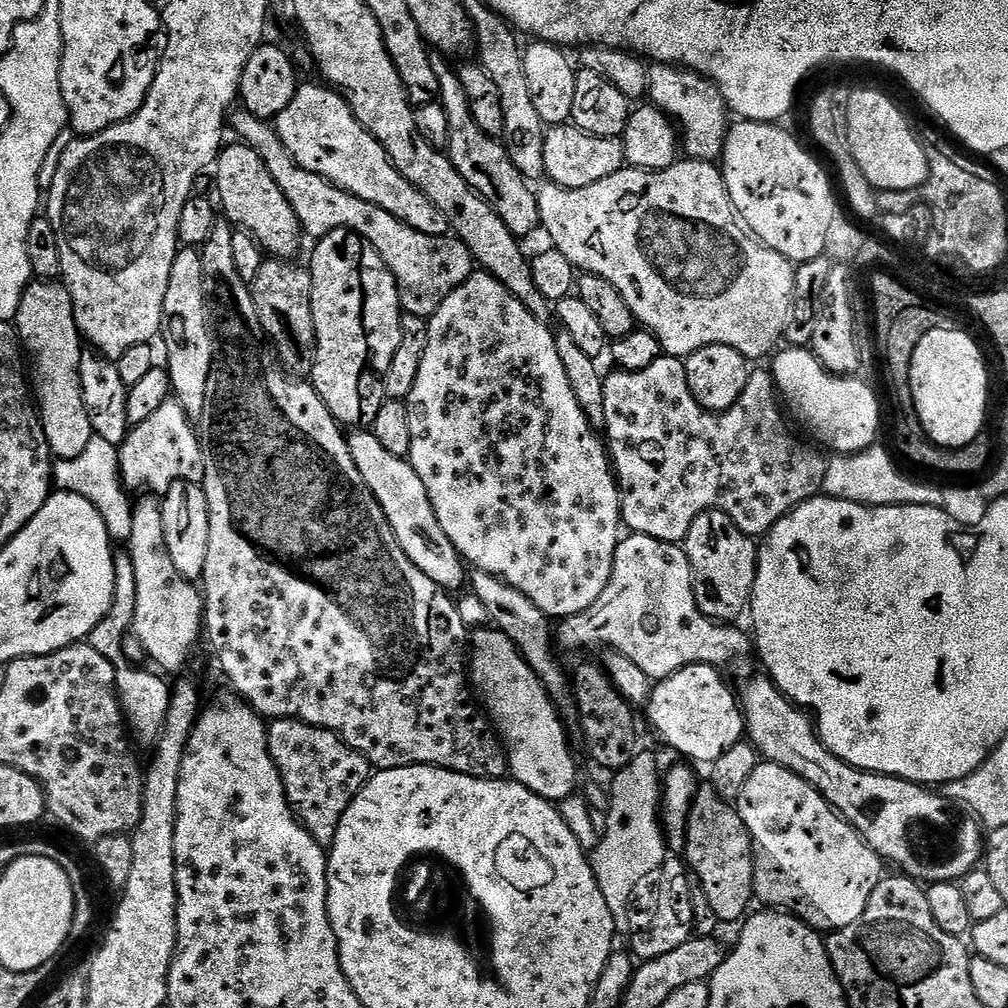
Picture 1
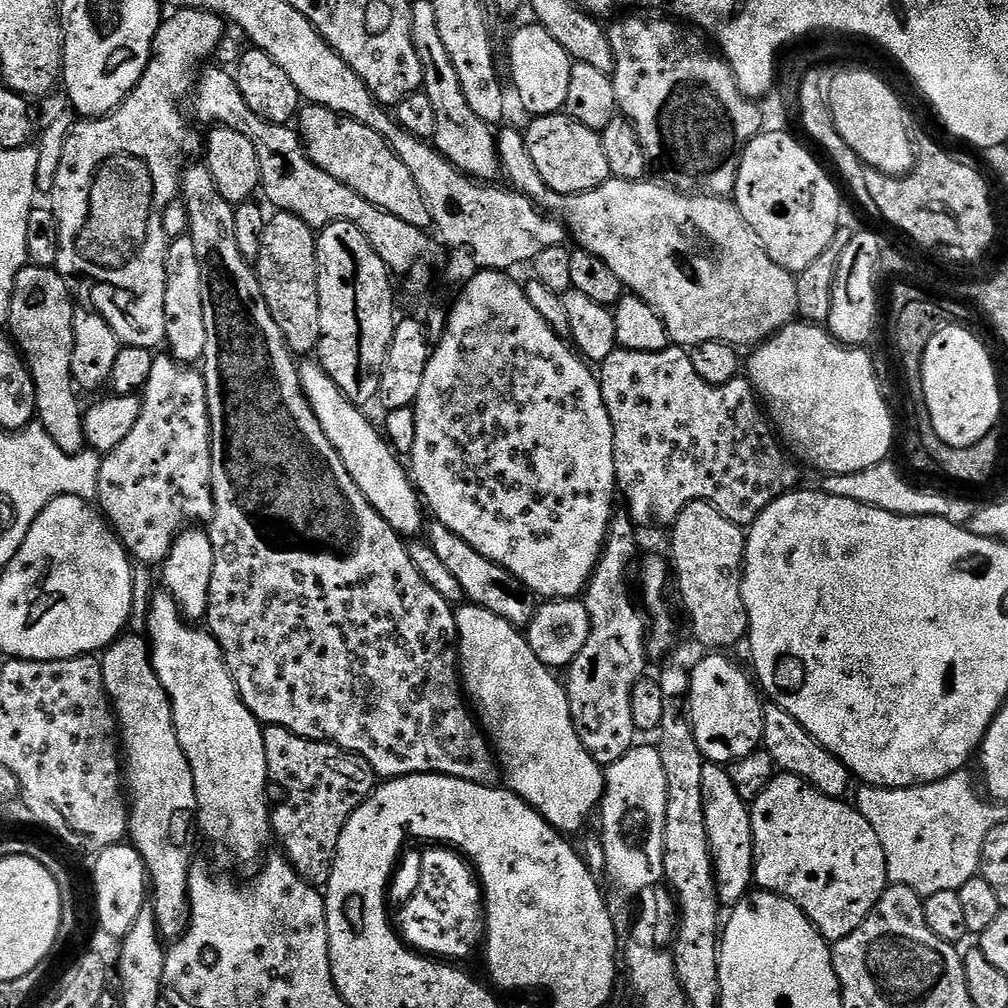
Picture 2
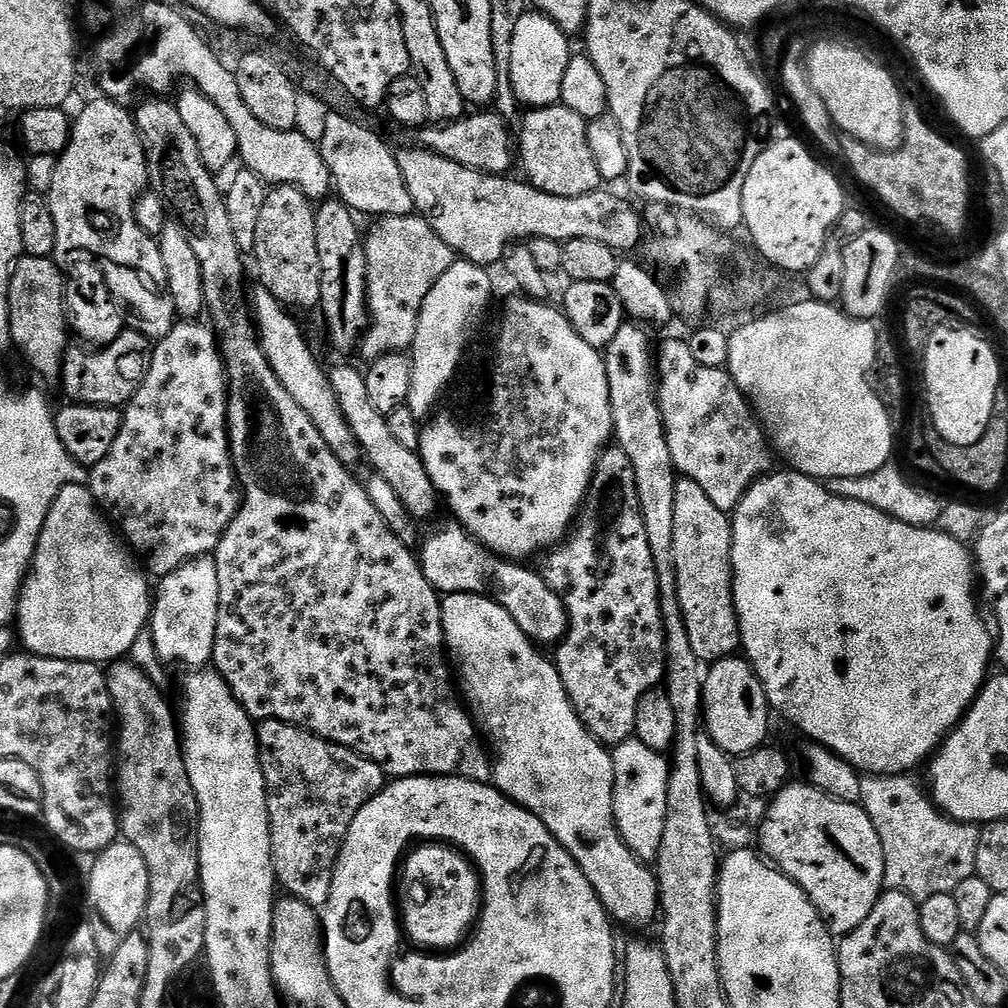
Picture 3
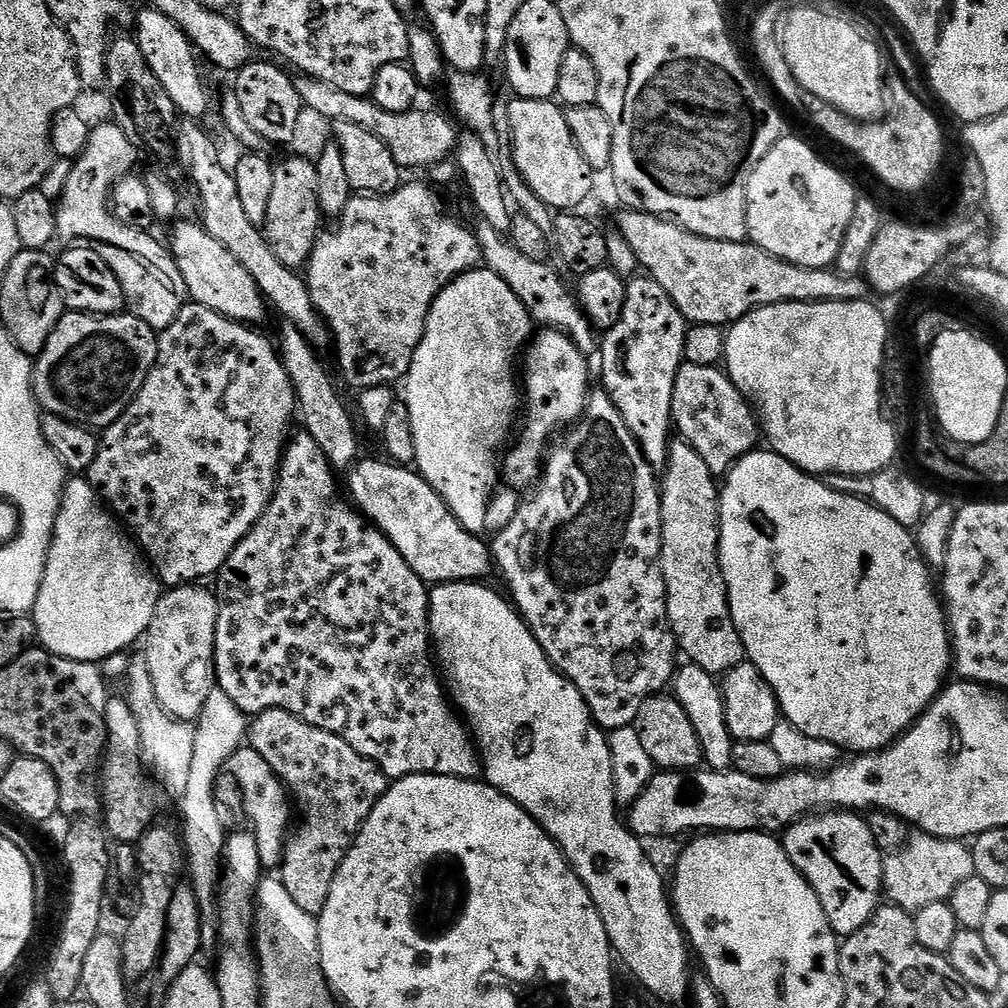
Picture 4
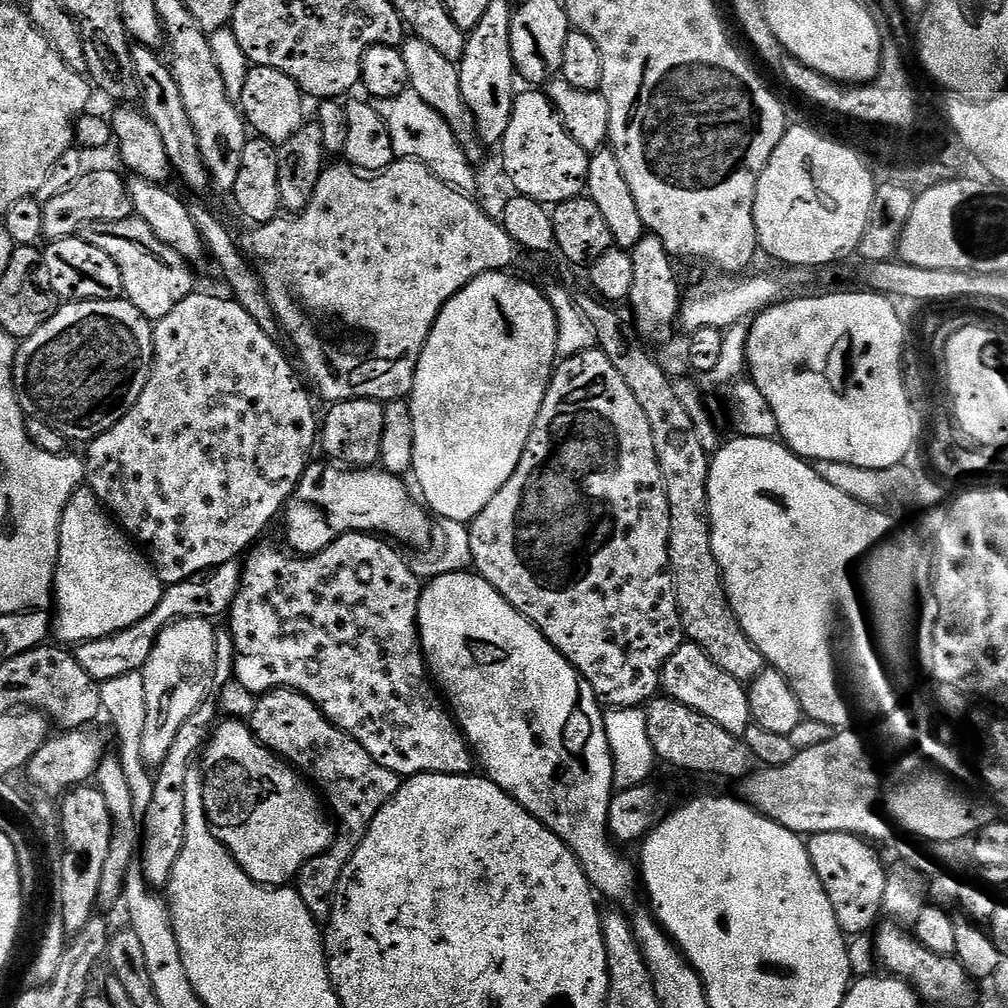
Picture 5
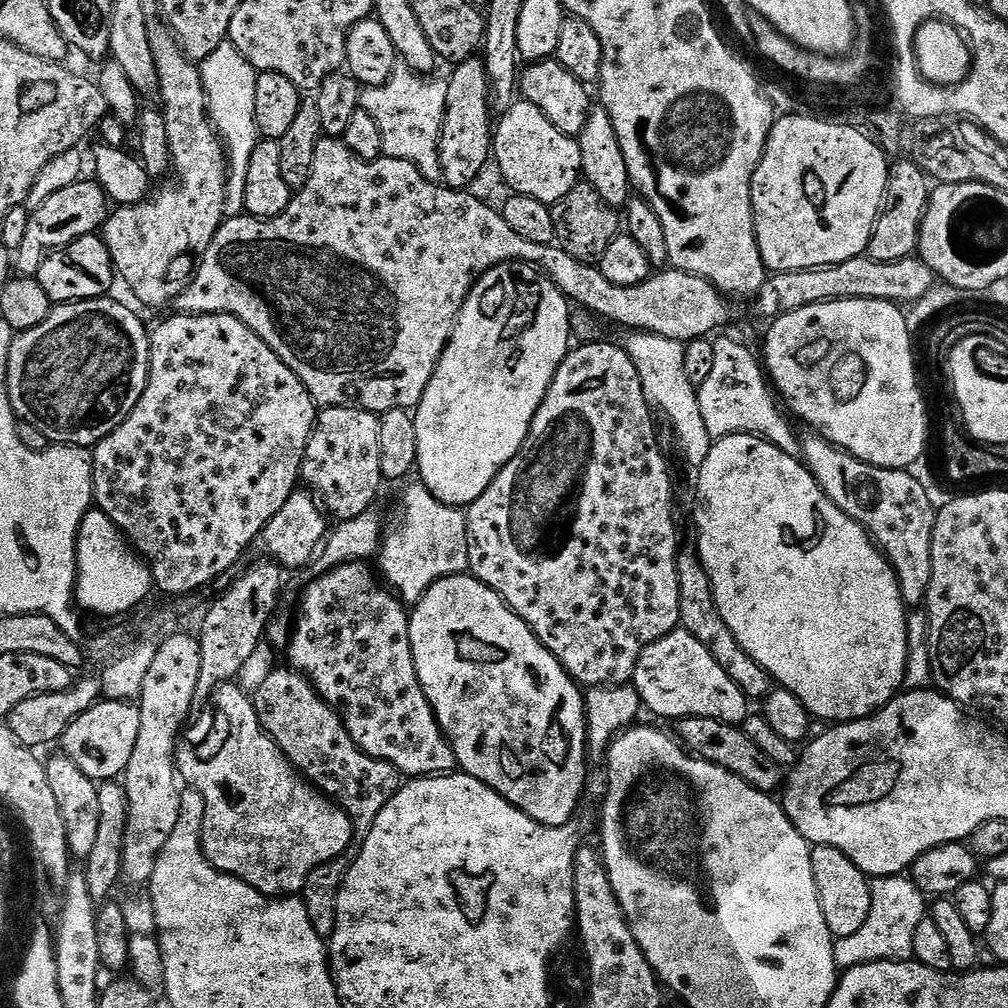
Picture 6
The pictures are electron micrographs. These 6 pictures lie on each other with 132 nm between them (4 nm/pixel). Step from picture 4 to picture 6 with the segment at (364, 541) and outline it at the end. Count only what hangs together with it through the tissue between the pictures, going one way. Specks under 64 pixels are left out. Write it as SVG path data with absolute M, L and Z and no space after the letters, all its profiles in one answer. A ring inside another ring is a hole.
M364 562L340 564L321 571L317 580L305 586L300 596L300 609L296 612L296 625L288 640L287 663L311 680L322 699L333 708L342 710L342 719L350 738L354 738L356 745L367 756L388 761L397 772L408 778L457 771L454 750L448 745L418 682L410 646L409 613L400 597L385 587L377 573L373 569L372 573L367 566Z

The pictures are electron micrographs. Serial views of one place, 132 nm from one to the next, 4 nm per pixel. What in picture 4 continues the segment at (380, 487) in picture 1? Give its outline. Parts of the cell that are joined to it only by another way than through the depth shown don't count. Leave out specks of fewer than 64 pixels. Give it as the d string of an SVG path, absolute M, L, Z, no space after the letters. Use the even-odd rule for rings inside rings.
M180 218L171 225L170 252L171 259L176 261L176 270L186 282L191 303L206 306L226 318L237 320L240 324L260 326L264 320L266 301L254 278L246 274L242 262L238 262L238 258L234 258L234 254L230 254L230 250L226 250L222 242L210 238L203 224L192 220Z

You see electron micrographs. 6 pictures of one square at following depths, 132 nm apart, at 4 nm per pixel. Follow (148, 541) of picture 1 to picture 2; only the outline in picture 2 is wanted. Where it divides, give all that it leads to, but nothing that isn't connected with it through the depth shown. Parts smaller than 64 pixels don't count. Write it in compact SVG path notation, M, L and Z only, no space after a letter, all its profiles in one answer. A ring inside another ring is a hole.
M166 590L152 593L146 639L154 670L172 703L178 742L194 774L199 831L201 828L230 855L259 861L268 836L270 840L270 777L264 728L242 702L211 632L185 620Z

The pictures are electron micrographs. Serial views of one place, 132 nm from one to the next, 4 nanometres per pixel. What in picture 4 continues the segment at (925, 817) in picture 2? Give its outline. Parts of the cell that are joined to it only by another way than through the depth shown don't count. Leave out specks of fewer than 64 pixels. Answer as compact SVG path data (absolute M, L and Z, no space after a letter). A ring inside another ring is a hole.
M917 831L895 852L884 856L883 891L897 908L915 914L922 906L930 906L930 902L951 901L959 884L975 875L971 847L963 839L948 840L945 836Z

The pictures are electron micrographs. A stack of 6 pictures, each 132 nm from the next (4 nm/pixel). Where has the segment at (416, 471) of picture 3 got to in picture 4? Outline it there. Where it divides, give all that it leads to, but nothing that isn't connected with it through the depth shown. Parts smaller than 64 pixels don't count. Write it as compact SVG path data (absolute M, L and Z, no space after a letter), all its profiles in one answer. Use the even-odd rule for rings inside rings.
M184 118L179 121L174 132L175 155L180 155L184 159L184 164L188 167L188 176L196 187L197 198L200 199L199 223L203 224L210 238L222 242L222 246L226 246L226 250L230 250L230 254L234 254L234 258L242 262L246 274L254 278L265 301L271 307L273 304L284 315L283 319L298 329L308 339L309 344L327 345L330 333L320 317L320 311L310 298L307 279L297 269L282 266L282 262L274 258L274 250L270 250L261 225L246 218L246 210L238 199L235 175L230 171L229 165L228 168L224 165L224 160L220 157L220 148L212 141L211 134L206 129L199 128L200 126L197 121Z

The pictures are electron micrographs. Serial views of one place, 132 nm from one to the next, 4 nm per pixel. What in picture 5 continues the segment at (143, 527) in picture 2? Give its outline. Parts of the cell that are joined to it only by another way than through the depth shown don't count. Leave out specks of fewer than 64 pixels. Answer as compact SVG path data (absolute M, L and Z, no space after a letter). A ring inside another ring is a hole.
M193 294L178 302L178 306L170 310L170 314L155 321L152 329L152 369L138 402L134 402L130 414L126 414L122 422L118 422L110 430L106 430L106 434L97 436L87 445L87 487L92 489L92 493L111 513L121 529L139 545L165 586L211 573L212 569L221 568L223 564L231 564L240 558L236 556L243 557L257 543L255 540L267 530L268 523L275 516L277 519L281 515L282 509L292 496L292 491L298 486L304 469L310 463L308 455L311 454L312 447L317 447L318 444L318 416L316 420L312 400L304 389L305 381L298 375L293 361L284 357L283 350L272 341L273 337L264 332L262 326L258 326L258 322L250 318L250 314L246 314L246 310L237 300L227 299Z

